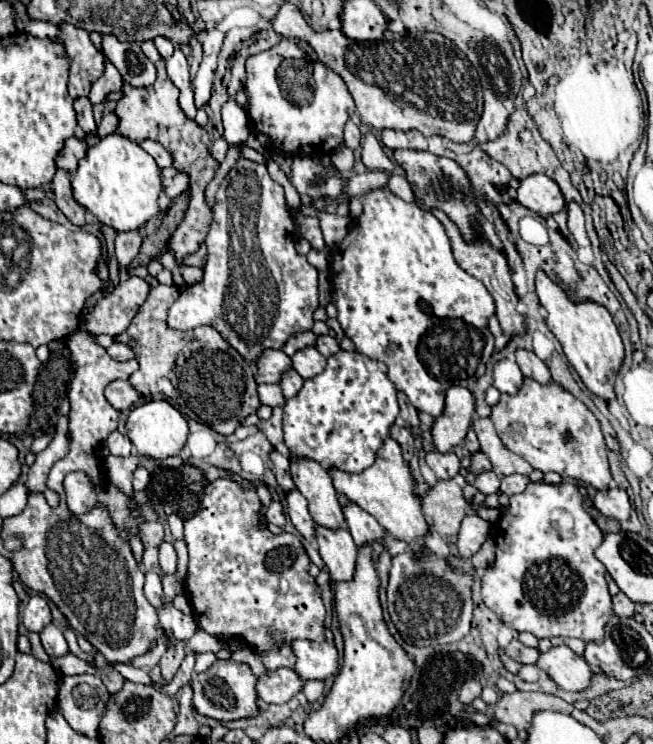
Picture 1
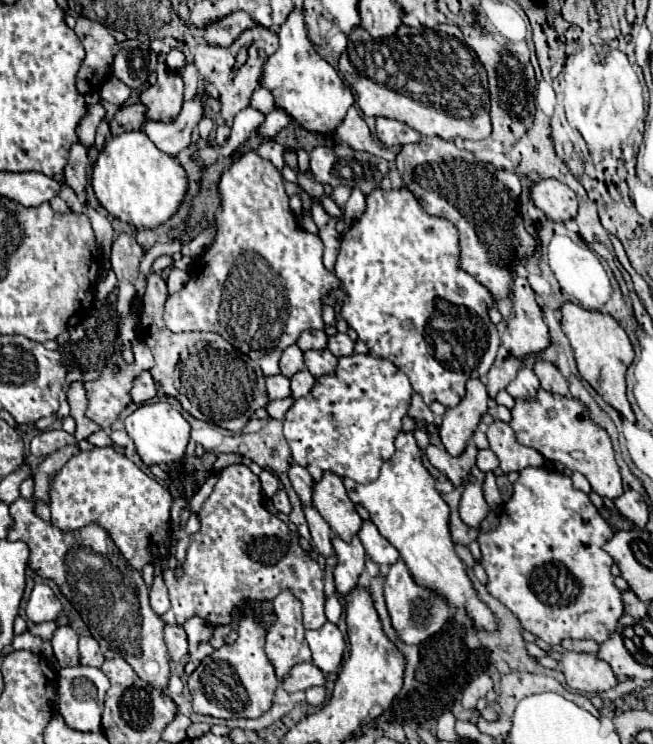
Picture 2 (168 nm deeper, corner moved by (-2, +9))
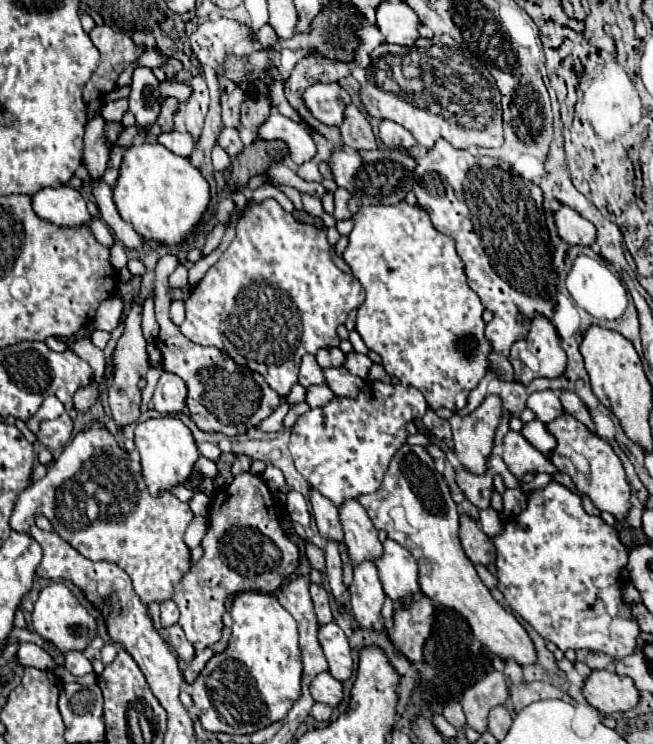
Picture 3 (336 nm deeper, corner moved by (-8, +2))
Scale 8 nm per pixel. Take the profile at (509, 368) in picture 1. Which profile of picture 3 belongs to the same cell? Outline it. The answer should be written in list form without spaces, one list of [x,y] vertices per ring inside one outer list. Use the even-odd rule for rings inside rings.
[[[542,390],[542,392],[530,394],[526,400],[526,406],[536,414],[536,418],[540,422],[552,422],[556,416],[560,416],[564,412],[558,396],[554,396],[552,390]]]

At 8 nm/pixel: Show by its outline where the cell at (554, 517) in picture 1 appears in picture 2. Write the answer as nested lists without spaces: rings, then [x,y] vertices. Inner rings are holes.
[[[528,467],[520,471],[514,483],[514,495],[504,505],[500,525],[478,535],[482,551],[482,567],[488,573],[488,593],[500,599],[522,623],[522,627],[550,645],[564,639],[592,639],[604,643],[614,635],[618,619],[624,615],[622,593],[614,585],[610,573],[612,557],[602,549],[614,537],[610,525],[602,519],[586,493],[572,485],[570,477],[546,467]]]

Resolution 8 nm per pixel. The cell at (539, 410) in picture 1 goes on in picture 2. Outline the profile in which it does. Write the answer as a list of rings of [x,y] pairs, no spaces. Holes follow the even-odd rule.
[[[540,389],[534,401],[516,399],[510,427],[514,429],[516,439],[522,445],[540,451],[546,459],[562,463],[570,471],[580,471],[582,475],[586,475],[586,479],[592,485],[592,491],[600,497],[616,499],[618,495],[622,495],[624,487],[614,459],[610,437],[602,427],[592,423],[586,407],[574,397],[562,397]]]

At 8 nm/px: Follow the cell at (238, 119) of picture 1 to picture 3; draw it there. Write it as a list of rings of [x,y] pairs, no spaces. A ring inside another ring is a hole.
[[[272,110],[268,118],[258,126],[256,140],[284,140],[288,144],[290,156],[298,166],[316,156],[316,146],[306,130],[306,124],[294,122],[276,110]]]

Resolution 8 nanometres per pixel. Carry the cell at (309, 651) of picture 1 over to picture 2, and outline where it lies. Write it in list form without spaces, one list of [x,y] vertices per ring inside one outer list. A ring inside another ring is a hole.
[[[326,621],[324,627],[316,631],[306,631],[306,641],[310,645],[314,665],[318,665],[324,673],[332,673],[340,667],[346,643],[344,635],[334,623]]]

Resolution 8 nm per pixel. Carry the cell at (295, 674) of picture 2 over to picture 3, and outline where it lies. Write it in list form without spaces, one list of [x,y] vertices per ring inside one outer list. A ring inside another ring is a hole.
[[[320,672],[312,682],[310,682],[310,694],[316,702],[328,704],[328,706],[338,706],[342,700],[342,682],[332,678],[328,672]]]

